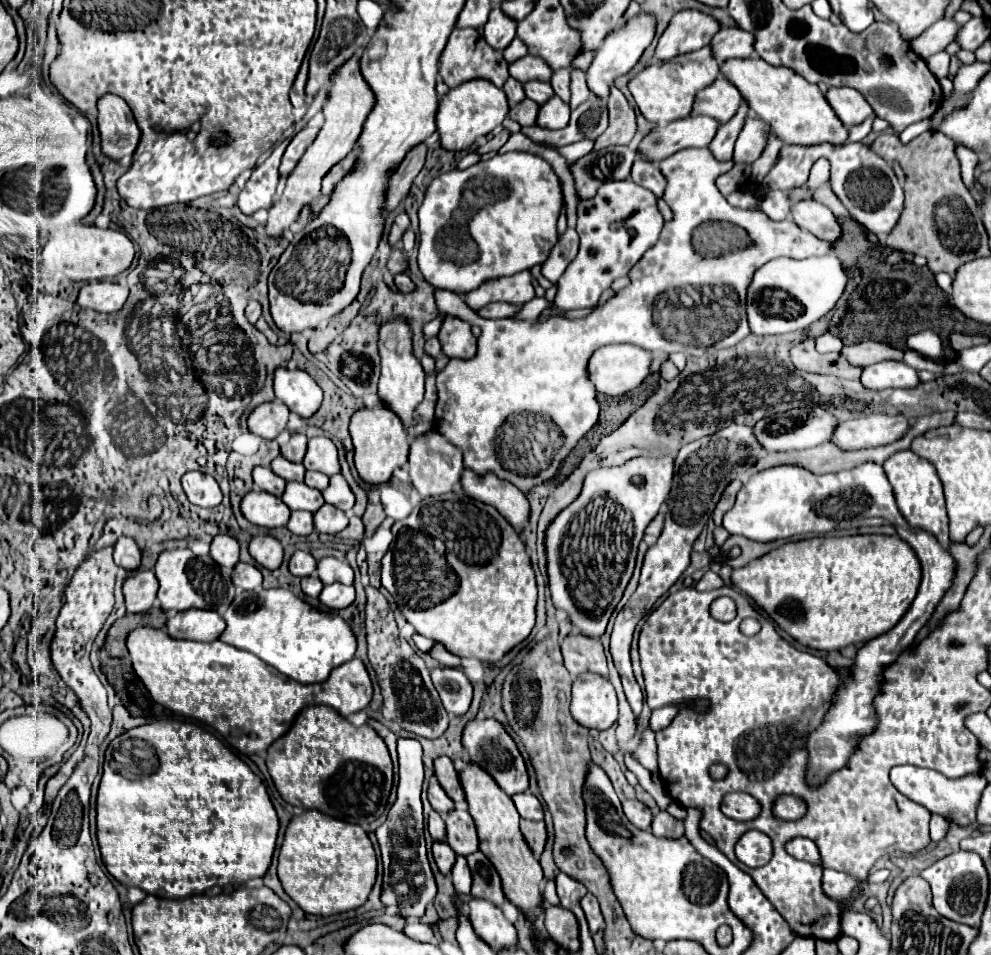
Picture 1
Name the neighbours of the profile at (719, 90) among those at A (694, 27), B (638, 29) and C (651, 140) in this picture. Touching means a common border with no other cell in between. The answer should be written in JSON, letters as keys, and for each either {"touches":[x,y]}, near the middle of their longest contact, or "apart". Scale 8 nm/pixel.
{"A":"apart","B":"apart","C":{"touches":[708,116]}}

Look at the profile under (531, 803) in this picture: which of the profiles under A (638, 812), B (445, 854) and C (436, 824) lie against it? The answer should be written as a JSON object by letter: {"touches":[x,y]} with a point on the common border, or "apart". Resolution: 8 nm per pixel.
{"A":"apart","B":"apart","C":"apart"}

